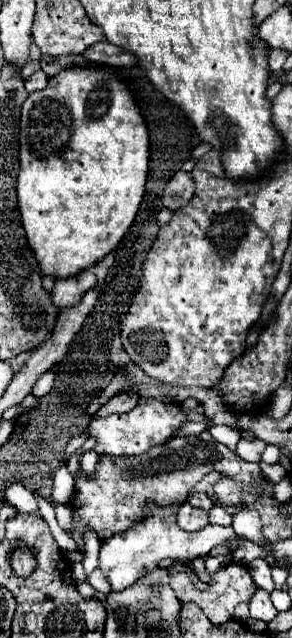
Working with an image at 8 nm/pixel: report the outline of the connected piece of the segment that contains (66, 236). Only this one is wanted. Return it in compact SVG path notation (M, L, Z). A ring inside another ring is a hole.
M68 68L50 78L48 86L26 98L20 118L18 212L26 240L42 276L56 280L76 276L110 254L140 208L148 176L148 130L128 86L110 72Z

